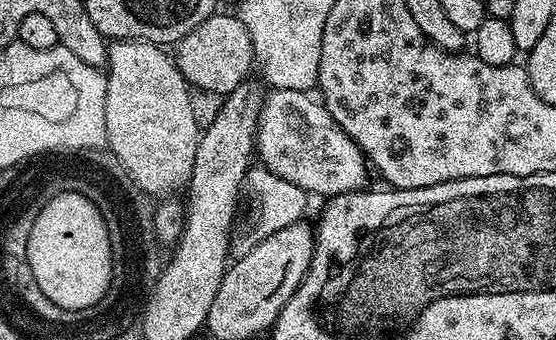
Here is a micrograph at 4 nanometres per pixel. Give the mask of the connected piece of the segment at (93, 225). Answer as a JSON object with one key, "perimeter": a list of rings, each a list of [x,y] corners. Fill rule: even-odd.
{"perimeter":[[[61,193],[39,210],[35,224],[31,226],[26,256],[40,289],[55,305],[69,311],[99,304],[115,273],[115,255],[103,214],[81,193]]]}

